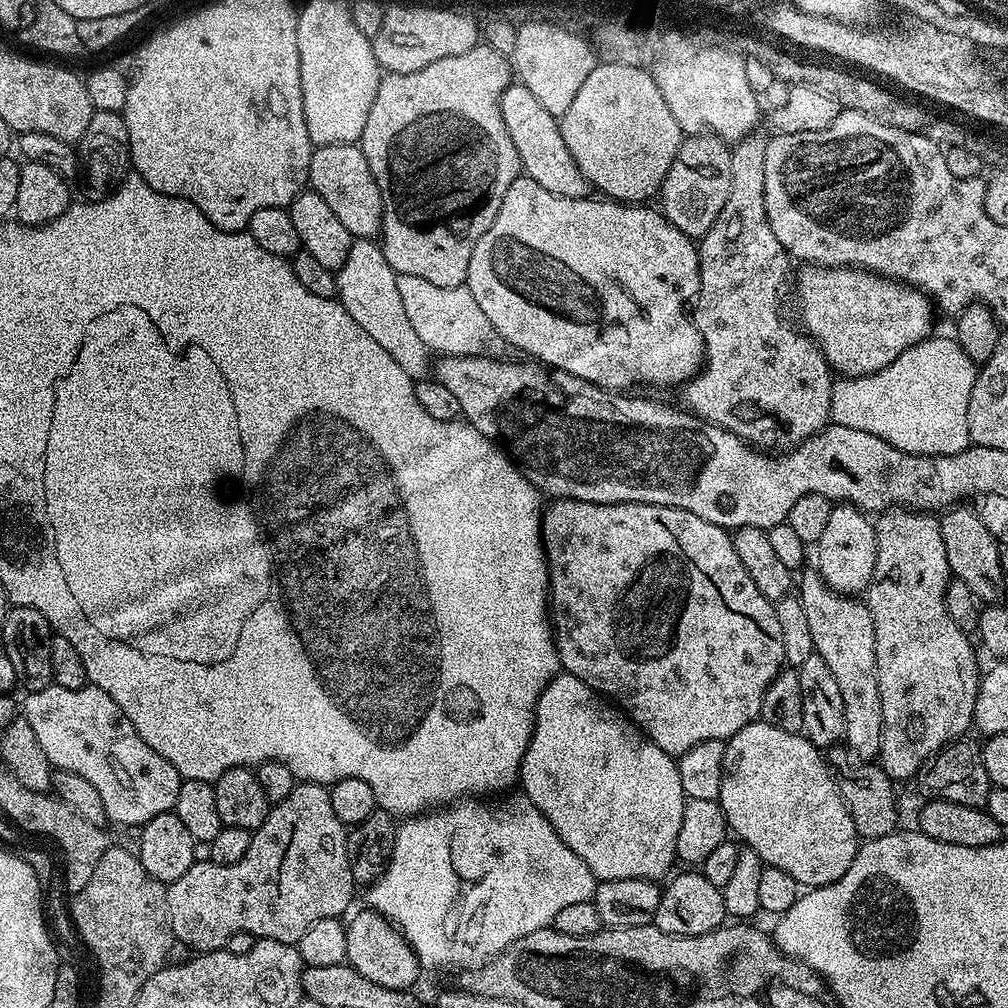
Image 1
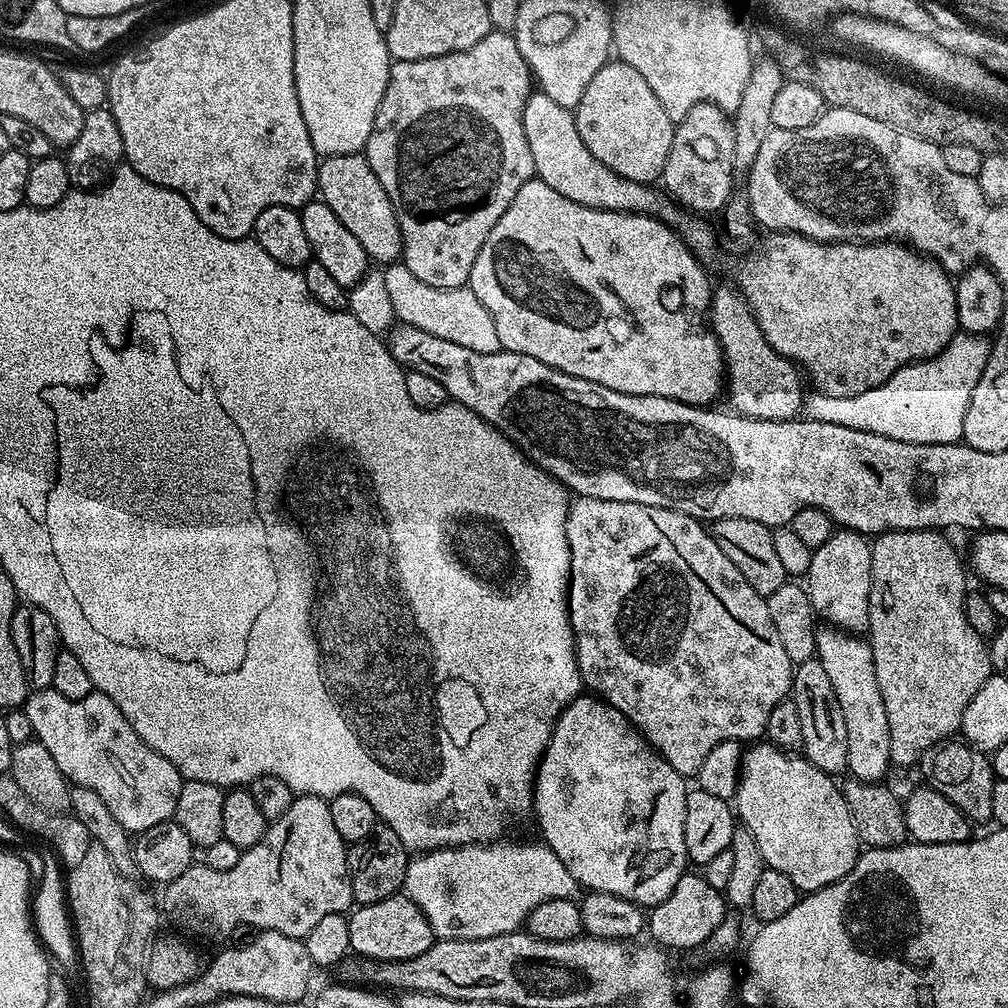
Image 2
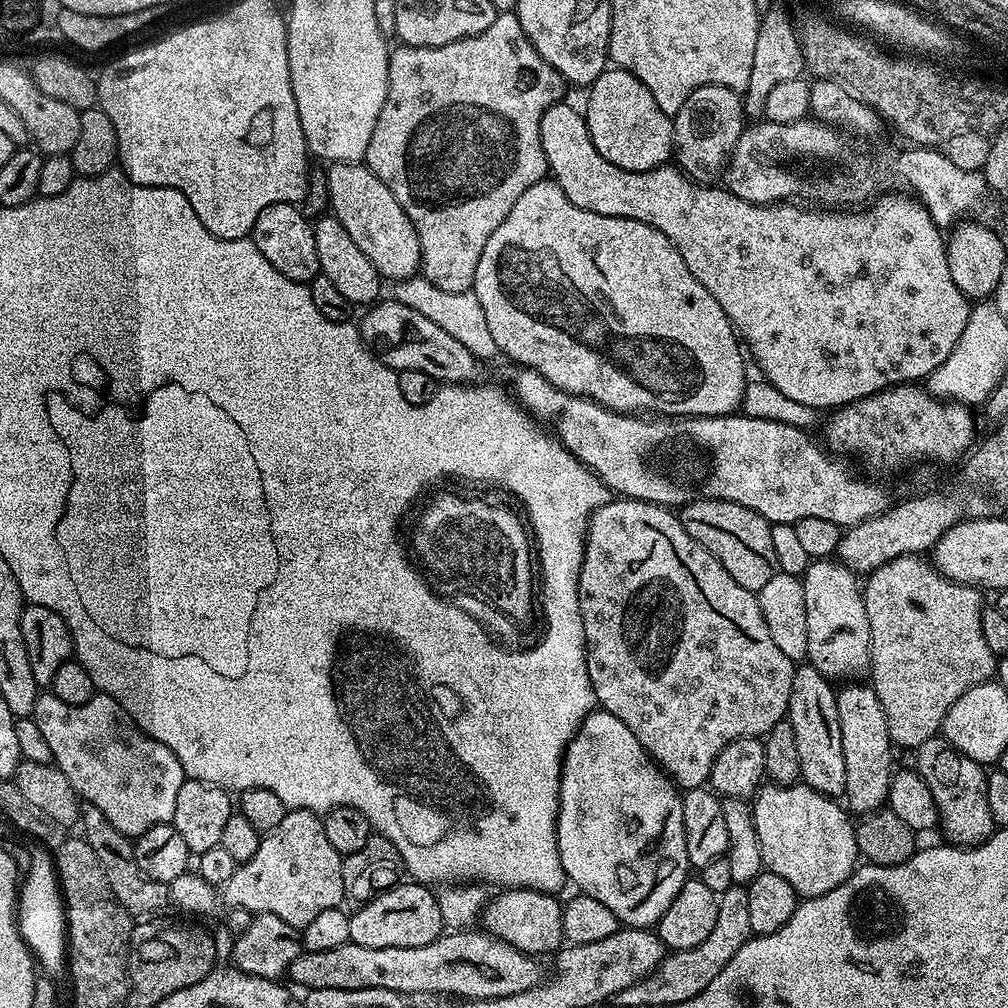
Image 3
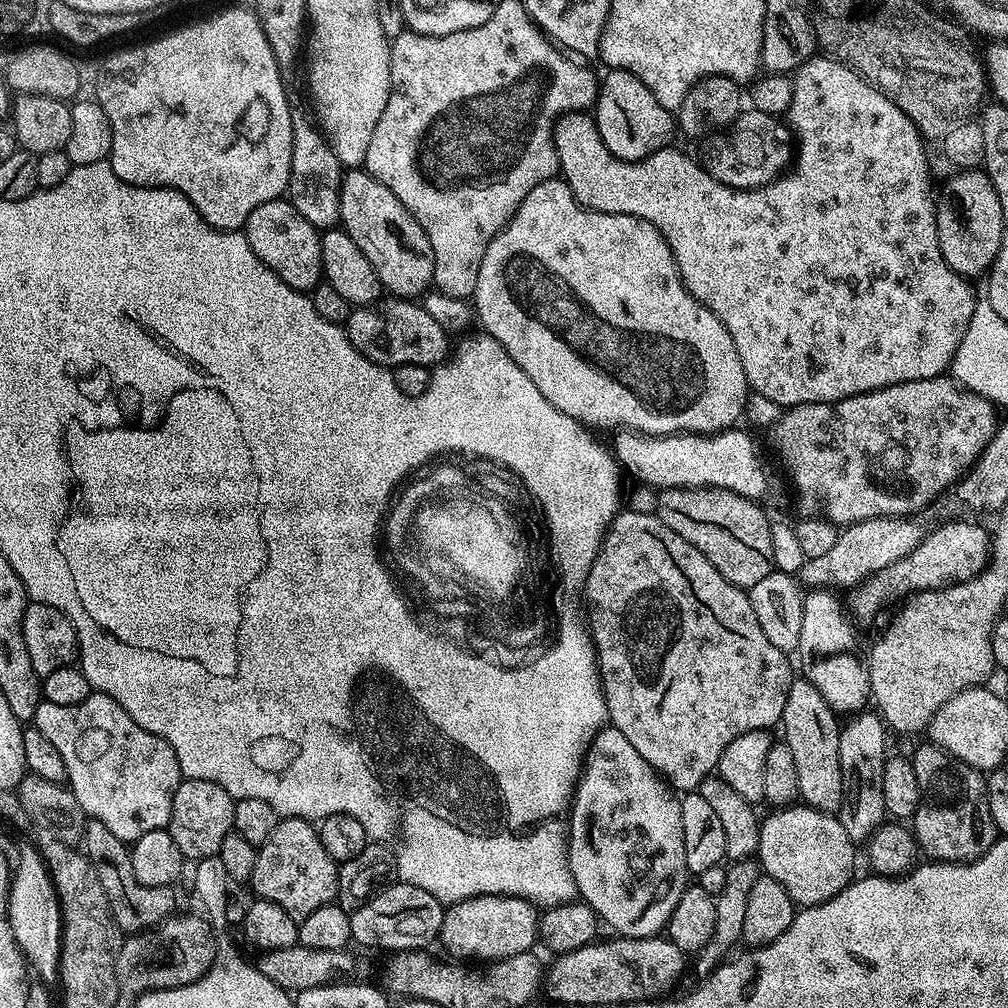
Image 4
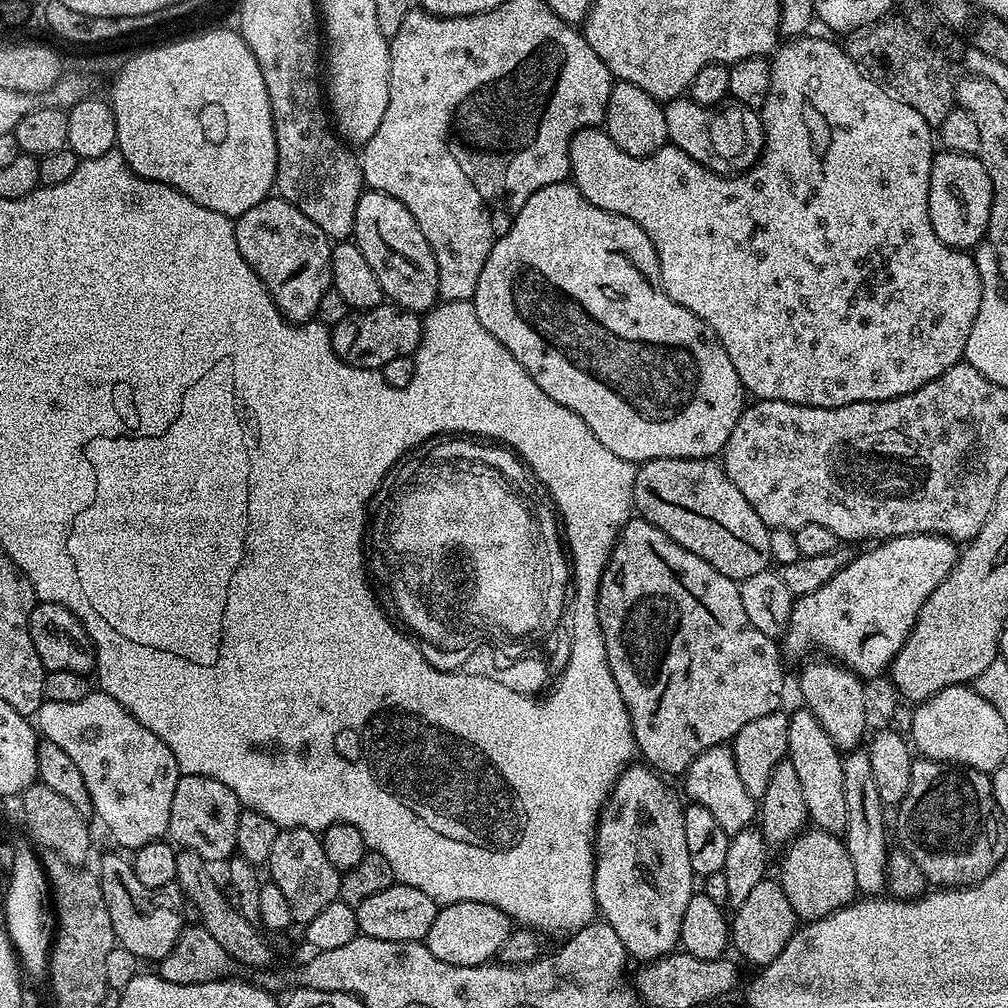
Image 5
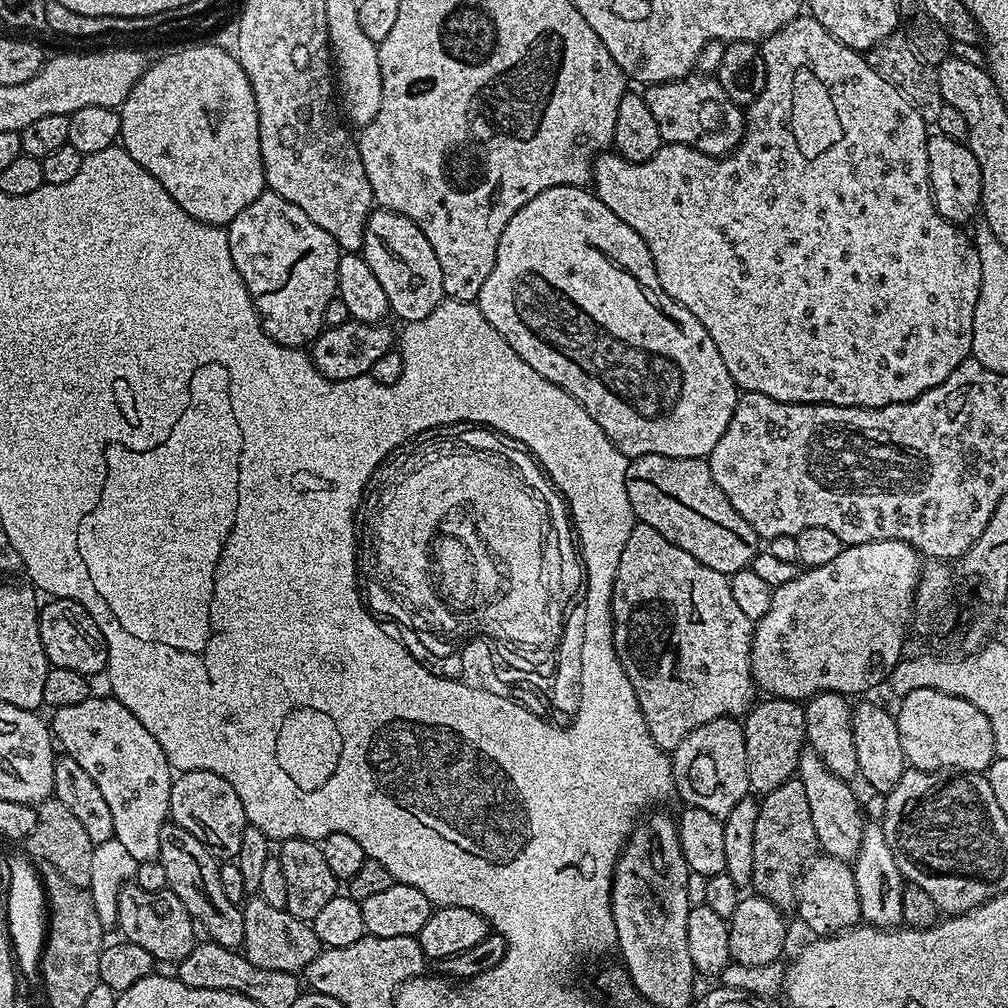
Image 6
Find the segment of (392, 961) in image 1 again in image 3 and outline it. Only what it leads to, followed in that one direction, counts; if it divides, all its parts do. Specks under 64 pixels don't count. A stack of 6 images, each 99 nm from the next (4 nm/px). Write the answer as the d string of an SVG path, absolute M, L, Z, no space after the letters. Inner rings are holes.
M419 882L396 884L357 908L360 909L353 911L348 921L350 941L358 946L426 946L438 939L446 928L437 893Z

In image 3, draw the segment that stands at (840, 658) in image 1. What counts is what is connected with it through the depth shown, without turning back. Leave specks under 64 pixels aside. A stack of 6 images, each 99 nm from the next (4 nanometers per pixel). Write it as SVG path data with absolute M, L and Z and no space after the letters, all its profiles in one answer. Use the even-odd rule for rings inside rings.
M864 682L845 683L841 687L845 688L836 692L838 730L842 730L842 758L846 762L846 808L857 817L867 816L868 813L885 807L894 775L894 745L886 714L882 710L882 702L878 702L878 694L874 689L867 683L860 683Z

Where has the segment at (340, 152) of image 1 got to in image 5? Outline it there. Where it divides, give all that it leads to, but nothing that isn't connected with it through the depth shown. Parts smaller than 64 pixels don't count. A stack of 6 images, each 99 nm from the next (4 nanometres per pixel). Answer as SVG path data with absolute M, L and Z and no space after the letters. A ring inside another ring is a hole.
M365 190L358 198L358 210L354 210L352 236L391 303L417 314L436 307L440 300L438 262L430 250L430 242L426 242L422 230L418 230L418 222L414 222L414 214L398 198Z

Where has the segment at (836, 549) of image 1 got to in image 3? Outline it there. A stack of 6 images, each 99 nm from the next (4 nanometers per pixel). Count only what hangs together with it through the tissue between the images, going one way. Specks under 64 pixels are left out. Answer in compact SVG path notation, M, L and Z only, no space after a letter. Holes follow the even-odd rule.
M836 558L812 560L802 577L806 594L806 660L830 682L860 678L869 671L872 659L872 639L870 638L870 618L866 618L866 602L861 581Z

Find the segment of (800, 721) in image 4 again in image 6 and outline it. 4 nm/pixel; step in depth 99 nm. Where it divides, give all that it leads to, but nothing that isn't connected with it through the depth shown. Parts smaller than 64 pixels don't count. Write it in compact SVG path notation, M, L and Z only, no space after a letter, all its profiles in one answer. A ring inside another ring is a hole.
M805 750L800 755L796 767L802 786L806 786L806 798L810 805L810 818L814 821L814 834L819 851L825 856L833 856L849 862L855 860L858 846L862 846L862 830L866 817L860 810L860 800L849 781L838 778L838 774L830 774L826 770L826 762L818 758L818 754Z

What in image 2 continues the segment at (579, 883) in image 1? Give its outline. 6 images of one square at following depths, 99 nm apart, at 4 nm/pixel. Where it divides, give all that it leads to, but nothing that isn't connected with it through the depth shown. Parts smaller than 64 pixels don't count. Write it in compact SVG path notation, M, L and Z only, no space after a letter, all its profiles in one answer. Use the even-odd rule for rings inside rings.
M508 839L462 844L459 848L434 848L409 859L402 892L420 907L430 922L433 937L441 940L481 940L515 932L527 921L532 911L542 906L542 902L570 900L577 895L578 885L574 874L562 866L547 844L519 844L516 840Z

